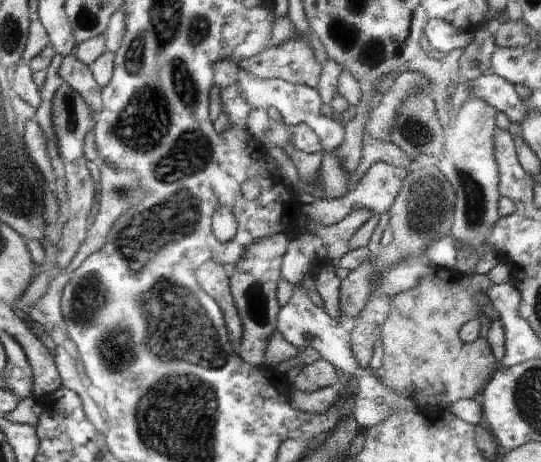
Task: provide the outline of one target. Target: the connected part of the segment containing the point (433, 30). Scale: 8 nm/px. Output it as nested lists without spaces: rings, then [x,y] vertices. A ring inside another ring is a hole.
[[[434,17],[424,27],[424,35],[429,39],[433,49],[447,52],[465,49],[473,40],[473,32],[465,32],[445,20]]]

